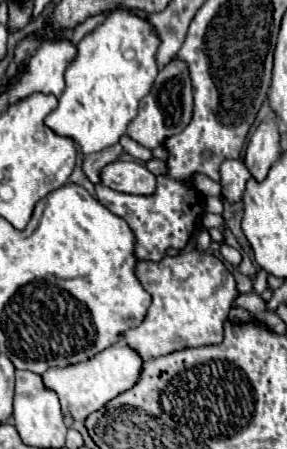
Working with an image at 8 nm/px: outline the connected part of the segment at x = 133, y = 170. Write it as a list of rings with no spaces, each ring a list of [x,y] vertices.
[[[116,160],[106,164],[100,170],[100,180],[104,186],[126,192],[126,194],[154,194],[156,188],[156,176],[146,170],[140,162],[124,162]]]

